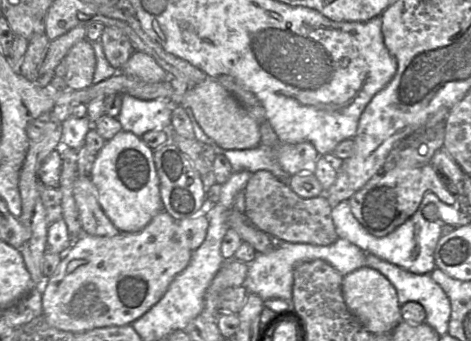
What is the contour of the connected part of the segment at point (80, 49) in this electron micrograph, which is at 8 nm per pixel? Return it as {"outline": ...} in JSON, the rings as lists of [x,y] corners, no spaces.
{"outline":[[[87,39],[74,44],[64,57],[66,73],[64,80],[70,90],[81,90],[92,84],[96,59]]]}

